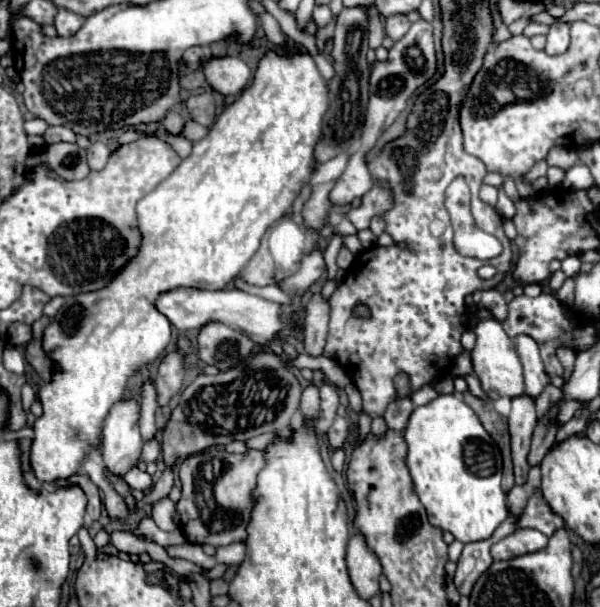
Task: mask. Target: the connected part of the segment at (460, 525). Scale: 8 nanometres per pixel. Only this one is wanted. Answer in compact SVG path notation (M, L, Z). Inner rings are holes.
M455 393L439 395L431 403L413 409L405 427L405 441L409 445L407 467L411 471L415 491L427 509L429 523L453 533L461 543L489 539L489 535L507 519L509 511L505 493L501 489L501 451L491 435L481 427L481 421L473 409Z

